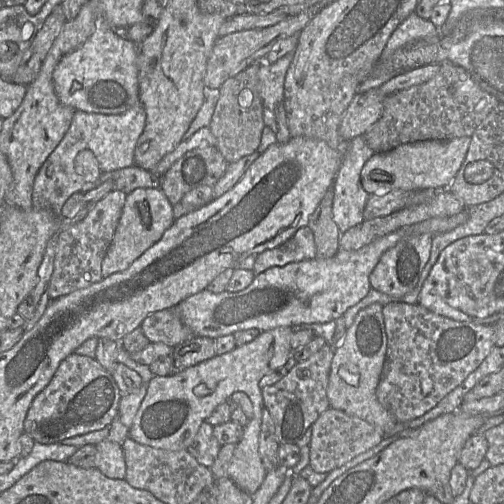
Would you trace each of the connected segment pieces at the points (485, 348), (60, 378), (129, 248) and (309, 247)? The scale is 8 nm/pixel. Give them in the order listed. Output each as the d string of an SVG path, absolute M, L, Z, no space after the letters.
M394 301L383 306L386 356L376 396L398 422L424 415L460 385L494 346L494 325L458 322L419 304Z
M72 353L57 368L49 384L33 399L24 432L35 442L55 444L64 439L109 427L118 416L121 392L112 376L95 358Z
M137 188L128 194L113 239L101 263L102 277L126 270L161 238L174 220L173 206L160 188Z
M308 226L299 228L282 245L263 251L255 256L252 272L258 275L271 267L282 267L292 262L300 262L316 257L313 233Z

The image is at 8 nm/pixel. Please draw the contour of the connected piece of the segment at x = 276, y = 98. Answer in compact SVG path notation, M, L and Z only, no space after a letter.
M294 52L286 54L273 64L262 61L258 72L259 94L263 103L265 127L277 131L275 108L283 103L284 83L287 70L294 57Z

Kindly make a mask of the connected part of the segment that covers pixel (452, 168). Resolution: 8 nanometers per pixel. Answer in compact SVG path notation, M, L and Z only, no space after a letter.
M470 137L426 140L403 144L388 152L374 153L361 170L361 185L369 195L392 190L416 192L447 189L465 159L470 142Z

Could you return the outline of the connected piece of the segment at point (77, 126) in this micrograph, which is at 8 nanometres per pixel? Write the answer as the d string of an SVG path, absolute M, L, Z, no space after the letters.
M140 102L121 114L89 113L76 110L73 114L69 134L74 135L75 138L83 138L82 142L85 147L81 150L91 150L98 161L101 172L109 173L135 166L134 151L137 140L145 127L145 122L146 112Z

